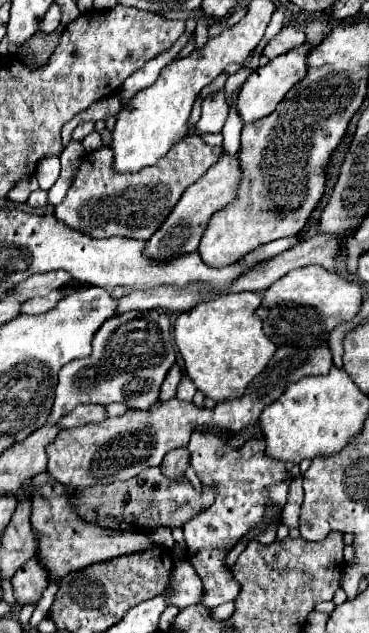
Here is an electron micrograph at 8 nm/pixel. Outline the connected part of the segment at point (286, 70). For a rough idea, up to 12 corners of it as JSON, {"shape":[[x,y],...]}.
{"shape":[[305,42],[257,68],[239,94],[239,116],[255,122],[307,74]]}

